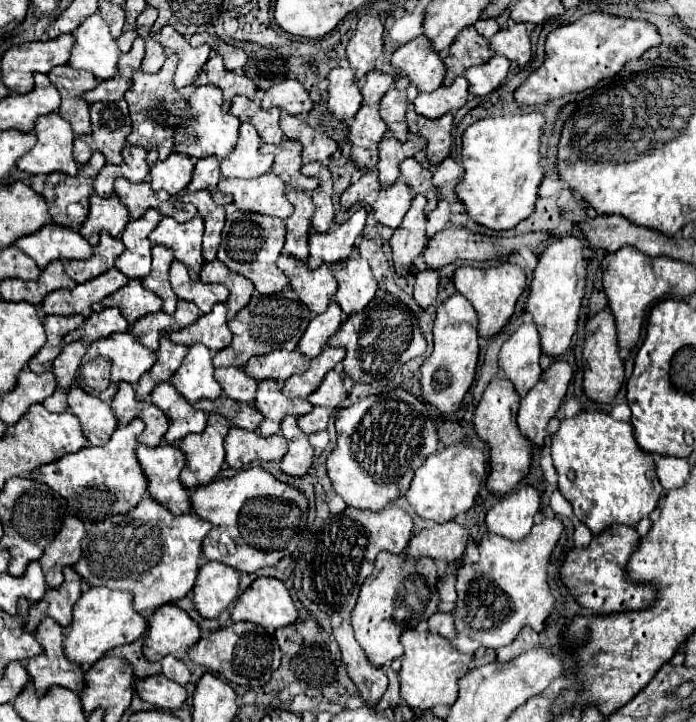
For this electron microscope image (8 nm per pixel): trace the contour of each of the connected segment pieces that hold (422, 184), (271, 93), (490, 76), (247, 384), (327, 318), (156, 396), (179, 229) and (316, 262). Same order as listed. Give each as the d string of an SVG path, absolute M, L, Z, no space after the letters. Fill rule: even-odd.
M409 157L401 163L401 179L405 179L413 193L421 193L429 199L425 207L427 213L431 213L437 207L437 187L433 185L433 173L427 167L423 167L415 157Z
M287 79L287 81L281 81L281 83L273 85L271 89L267 89L267 93L261 101L261 107L263 109L279 107L279 109L287 111L289 115L299 115L299 113L311 111L313 101L299 81Z
M493 55L485 65L477 65L465 71L465 77L469 81L469 93L473 95L489 95L495 91L509 73L509 59L501 55Z
M219 367L215 369L215 379L221 383L227 397L243 403L255 401L259 381L247 377L243 367Z
M331 301L329 307L327 307L327 311L325 313L319 313L309 323L309 327L305 329L305 333L303 333L301 341L299 341L299 351L305 357L311 357L311 359L317 357L323 351L327 339L331 335L335 335L335 331L343 323L343 319L345 317L343 317L343 311L339 309L339 303L337 301Z
M169 381L159 383L153 389L151 401L171 417L169 431L165 433L167 443L181 441L189 433L203 433L207 425L207 413L195 409Z
M199 215L189 219L187 223L179 223L173 217L163 217L163 221L149 235L151 243L173 249L175 259L187 265L193 281L199 279L199 271L203 265L201 237L203 237L203 219Z
M357 209L345 223L333 227L327 233L311 233L307 265L317 269L323 263L335 263L347 259L353 251L355 239L363 233L367 209Z

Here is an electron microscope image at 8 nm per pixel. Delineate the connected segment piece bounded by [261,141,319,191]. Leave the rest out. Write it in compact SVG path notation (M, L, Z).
M283 141L279 145L263 145L263 153L273 153L275 163L273 163L273 173L277 173L289 187L293 189L303 189L303 191L313 191L319 181L315 177L305 177L301 173L301 149L299 141Z

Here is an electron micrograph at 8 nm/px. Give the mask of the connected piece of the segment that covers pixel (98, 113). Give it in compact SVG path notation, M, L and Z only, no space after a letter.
M121 99L117 103L93 103L91 105L91 135L75 137L75 161L85 165L95 151L101 151L107 157L107 163L121 165L123 155L121 149L125 145L125 137L131 133L131 117L127 101Z

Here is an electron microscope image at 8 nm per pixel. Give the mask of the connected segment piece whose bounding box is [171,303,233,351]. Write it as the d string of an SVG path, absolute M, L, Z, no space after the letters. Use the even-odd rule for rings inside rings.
M219 303L211 313L201 315L193 325L171 333L175 343L191 347L193 343L203 343L211 351L221 351L233 341L233 333L227 327L227 303Z

